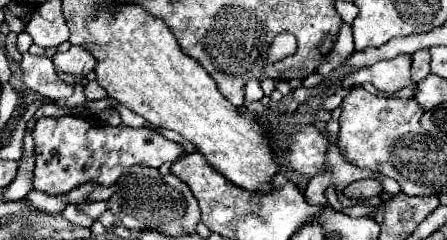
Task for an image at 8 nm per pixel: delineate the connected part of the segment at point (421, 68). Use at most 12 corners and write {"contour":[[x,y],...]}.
{"contour":[[429,50],[413,54],[415,82],[427,78],[431,72]]}

